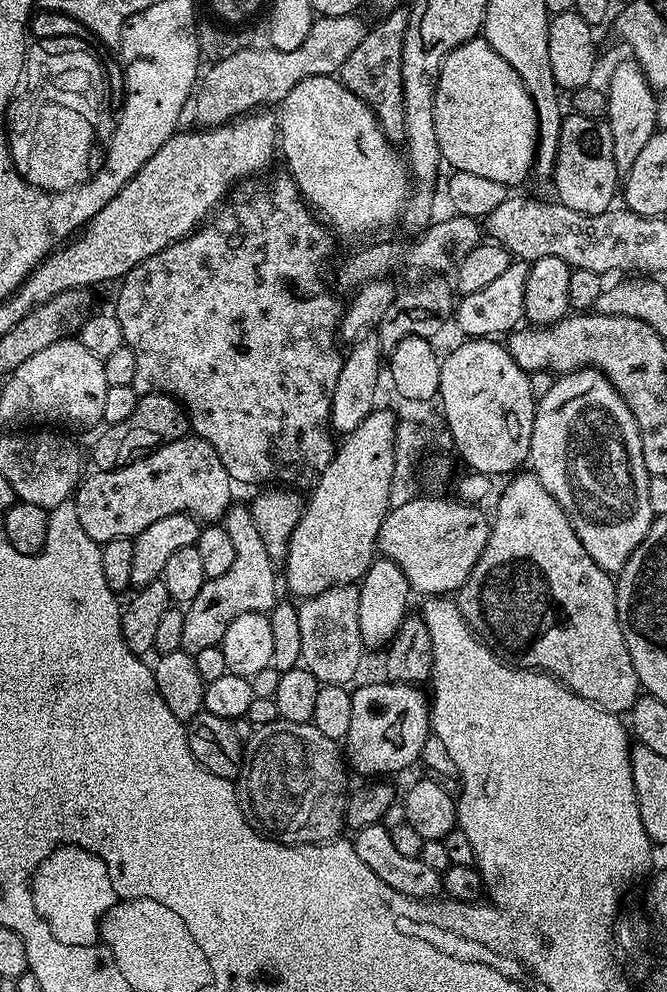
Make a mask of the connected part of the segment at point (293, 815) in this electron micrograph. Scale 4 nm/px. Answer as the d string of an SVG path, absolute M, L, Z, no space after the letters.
M281 719L277 720L275 724L261 724L245 743L244 765L238 777L238 795L244 817L261 833L267 834L273 840L279 840L281 844L327 844L328 841L337 839L341 835L340 828L345 827L344 806L350 787L348 788L348 780L344 777L344 772L346 773L346 760L338 747L337 741L326 738L326 734L322 734L322 730L318 730L315 724L295 724Z

